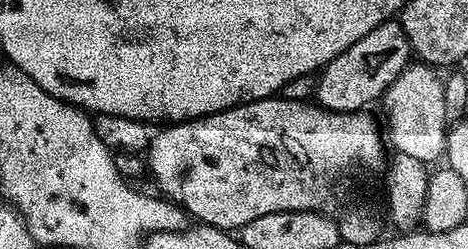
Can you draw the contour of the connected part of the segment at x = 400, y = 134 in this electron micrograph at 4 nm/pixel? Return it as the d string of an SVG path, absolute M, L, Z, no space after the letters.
M411 63L380 98L380 106L382 105L383 111L386 112L384 129L388 134L389 144L391 141L397 152L412 155L412 159L427 163L433 163L437 157L439 160L443 156L448 130L444 109L444 81L434 73L437 72L425 63Z

